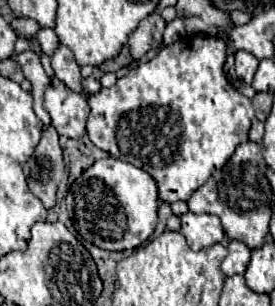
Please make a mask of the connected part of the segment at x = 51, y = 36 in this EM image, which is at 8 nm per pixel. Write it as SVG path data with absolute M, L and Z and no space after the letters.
M41 28L37 34L37 42L41 44L43 52L51 52L55 50L55 42L57 42L57 34L53 28Z

